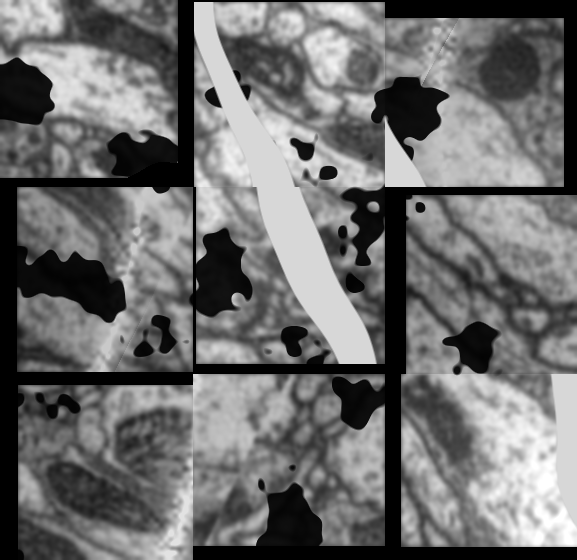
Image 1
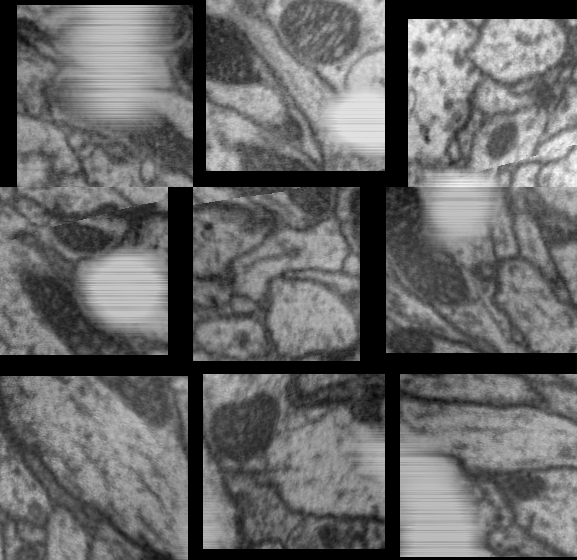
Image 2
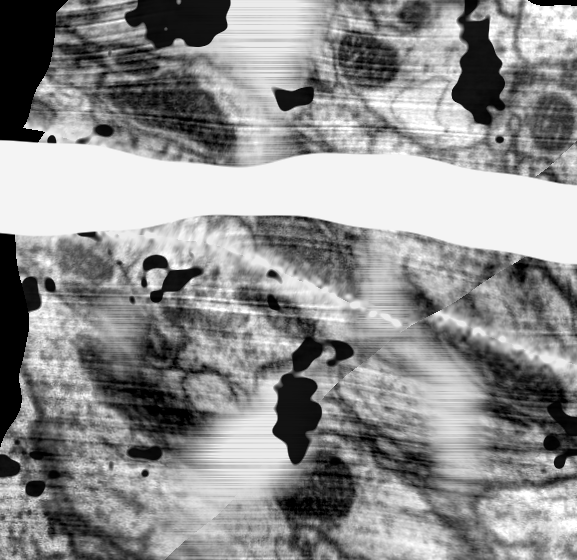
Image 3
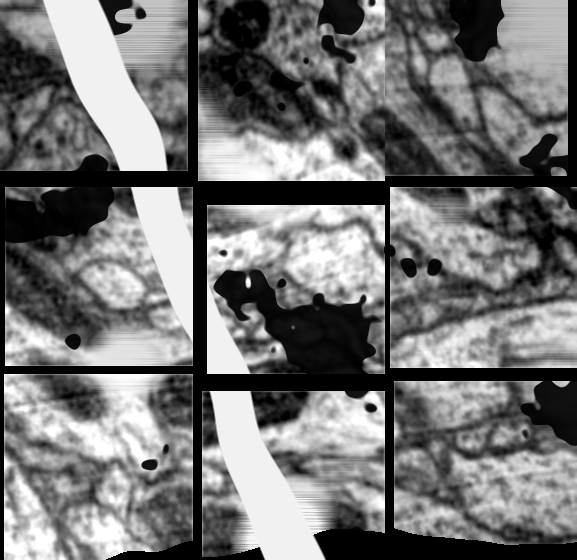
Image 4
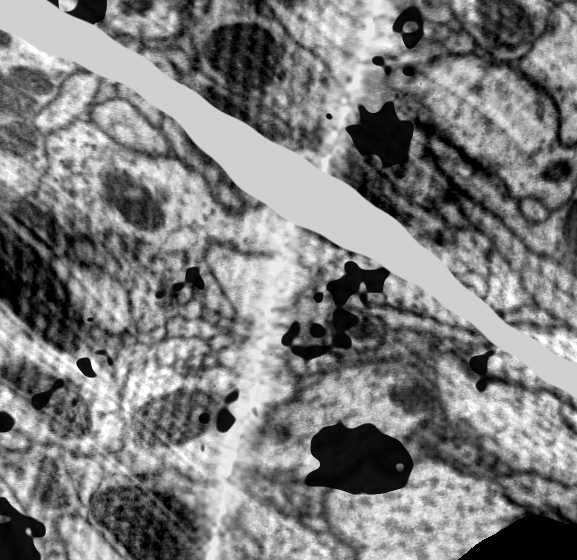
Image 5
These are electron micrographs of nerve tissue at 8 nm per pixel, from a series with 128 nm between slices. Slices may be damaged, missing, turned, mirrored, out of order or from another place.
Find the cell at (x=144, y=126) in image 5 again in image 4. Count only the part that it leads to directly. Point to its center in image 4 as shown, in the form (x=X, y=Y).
(x=167, y=98)

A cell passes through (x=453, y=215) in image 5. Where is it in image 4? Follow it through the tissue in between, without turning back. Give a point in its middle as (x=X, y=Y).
(x=515, y=222)

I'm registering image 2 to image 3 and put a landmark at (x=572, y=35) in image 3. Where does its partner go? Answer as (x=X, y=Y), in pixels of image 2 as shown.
(x=531, y=44)

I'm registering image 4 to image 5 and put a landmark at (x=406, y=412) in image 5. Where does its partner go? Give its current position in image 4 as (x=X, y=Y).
(x=470, y=393)

